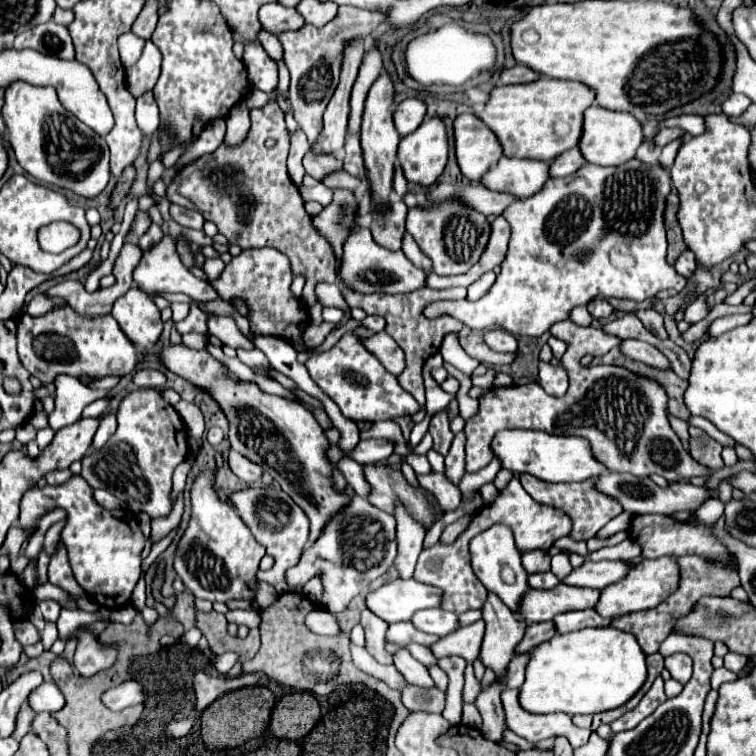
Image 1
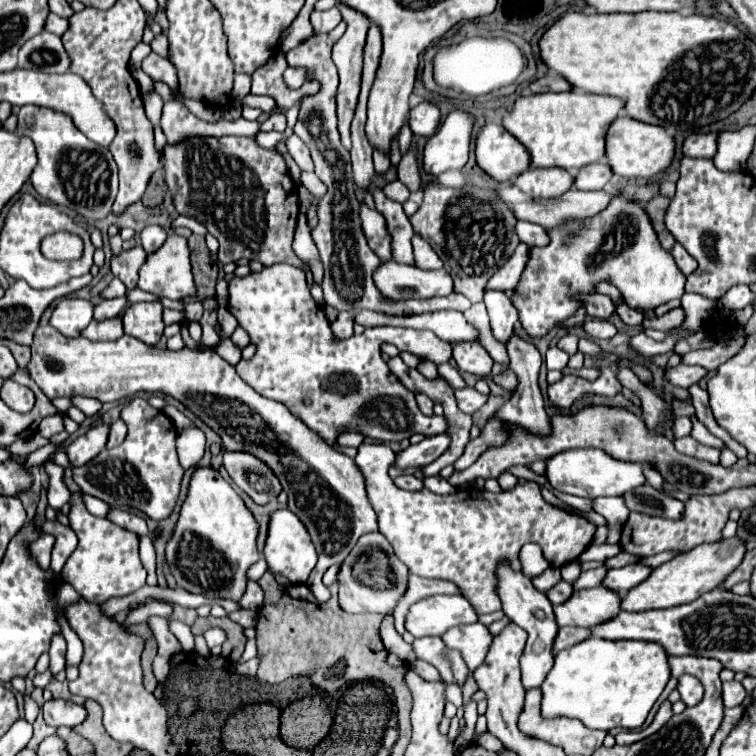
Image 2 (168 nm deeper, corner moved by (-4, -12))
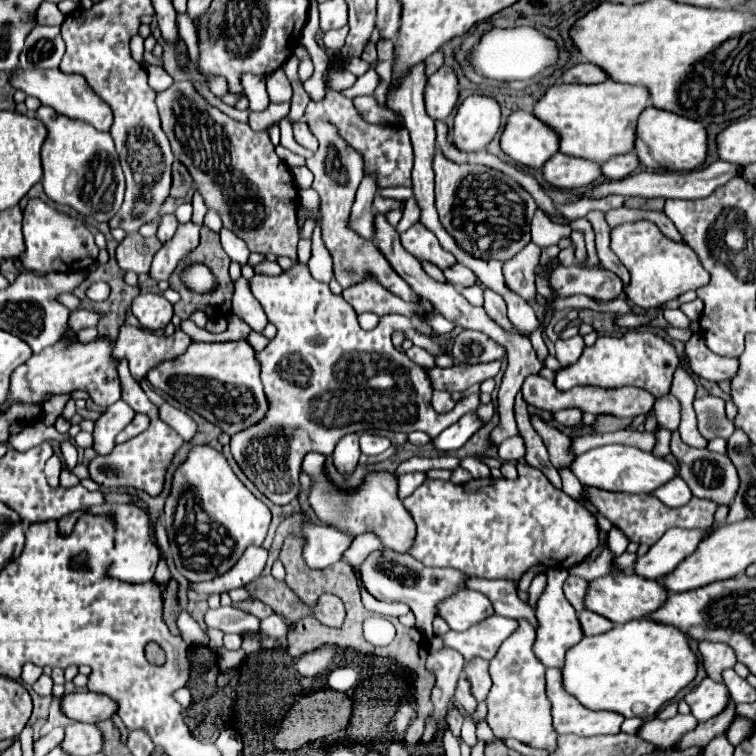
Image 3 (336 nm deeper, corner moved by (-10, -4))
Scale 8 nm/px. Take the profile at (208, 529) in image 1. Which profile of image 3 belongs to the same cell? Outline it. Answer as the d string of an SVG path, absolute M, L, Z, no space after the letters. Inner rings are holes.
M194 446L186 462L176 470L172 480L172 492L164 508L164 526L170 538L170 552L176 564L176 570L190 582L214 580L216 576L226 574L244 554L248 546L262 546L272 514L264 502L260 502L234 474L222 452L210 446Z

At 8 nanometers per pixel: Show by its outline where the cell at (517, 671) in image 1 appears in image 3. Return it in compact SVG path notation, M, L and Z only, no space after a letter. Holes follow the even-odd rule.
M548 568L548 584L534 608L538 628L536 628L536 642L534 642L532 650L534 650L536 658L542 660L542 664L546 668L560 668L564 664L566 650L572 648L574 644L578 644L578 640L582 640L582 630L578 628L576 610L572 608L572 604L566 600L564 592L562 592L562 584L566 578L568 578L568 570Z

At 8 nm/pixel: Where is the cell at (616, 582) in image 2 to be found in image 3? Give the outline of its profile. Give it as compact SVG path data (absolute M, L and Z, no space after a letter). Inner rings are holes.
M668 530L650 550L636 560L634 574L644 578L662 578L676 568L676 564L688 556L690 550L708 534L708 530Z

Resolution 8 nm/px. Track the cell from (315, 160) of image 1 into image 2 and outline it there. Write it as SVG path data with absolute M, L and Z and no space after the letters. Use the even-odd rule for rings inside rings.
M292 134L292 136L286 140L286 150L288 150L288 154L296 160L296 164L300 166L300 170L308 170L308 172L314 170L314 168L312 168L310 152L308 152L306 144L304 144L296 134Z

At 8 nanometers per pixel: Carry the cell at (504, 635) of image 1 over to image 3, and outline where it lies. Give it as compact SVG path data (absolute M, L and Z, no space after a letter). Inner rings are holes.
M518 618L518 628L502 642L498 654L490 660L490 678L492 688L488 694L488 716L486 722L492 728L496 738L508 740L516 738L530 748L546 750L550 754L558 748L558 732L552 726L550 702L544 692L544 672L538 658L532 654L534 628L528 620Z

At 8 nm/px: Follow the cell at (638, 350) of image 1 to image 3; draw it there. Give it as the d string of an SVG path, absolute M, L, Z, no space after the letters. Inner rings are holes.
M693 333L685 343L685 353L690 359L690 369L696 376L720 382L720 380L732 380L732 376L738 370L736 358L724 358L714 352L710 352L704 344L701 335Z

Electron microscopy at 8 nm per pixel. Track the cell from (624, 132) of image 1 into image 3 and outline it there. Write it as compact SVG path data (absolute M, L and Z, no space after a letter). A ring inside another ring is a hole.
M648 106L636 124L634 154L648 170L694 170L706 158L706 128L702 122Z

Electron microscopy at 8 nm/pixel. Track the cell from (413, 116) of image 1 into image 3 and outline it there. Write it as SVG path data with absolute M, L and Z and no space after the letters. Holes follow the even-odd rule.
M442 66L436 74L428 78L426 90L424 90L424 102L426 102L426 114L432 120L446 120L458 100L458 80L452 68Z

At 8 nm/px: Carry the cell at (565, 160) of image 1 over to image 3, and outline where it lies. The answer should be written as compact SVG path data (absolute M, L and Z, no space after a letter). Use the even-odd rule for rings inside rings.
M626 152L626 154L620 154L620 156L614 156L606 162L602 162L600 166L600 172L604 178L608 180L622 180L626 176L630 176L634 170L638 170L640 164L638 160L634 158L632 152Z

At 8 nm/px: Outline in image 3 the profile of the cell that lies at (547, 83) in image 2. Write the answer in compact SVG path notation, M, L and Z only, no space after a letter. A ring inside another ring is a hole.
M576 64L562 74L562 82L566 84L598 84L604 82L606 74L592 64Z

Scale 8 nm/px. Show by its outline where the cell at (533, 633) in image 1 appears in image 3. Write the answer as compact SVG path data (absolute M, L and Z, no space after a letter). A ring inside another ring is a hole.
M580 612L578 614L578 620L580 620L580 628L584 632L584 636L594 636L594 634L602 634L602 632L608 632L614 624L610 624L610 620L594 614L594 612Z

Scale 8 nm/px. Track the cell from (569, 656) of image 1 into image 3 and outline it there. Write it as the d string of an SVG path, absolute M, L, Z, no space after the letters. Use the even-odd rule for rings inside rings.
M630 620L612 630L586 636L566 652L562 686L590 710L610 710L624 718L646 718L658 712L696 676L696 654L682 632L650 620Z

